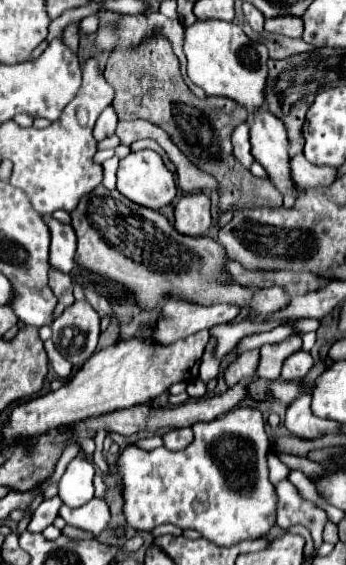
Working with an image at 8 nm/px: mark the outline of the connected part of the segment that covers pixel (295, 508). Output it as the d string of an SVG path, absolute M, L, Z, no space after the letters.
M282 479L274 485L278 495L278 507L276 507L276 525L280 529L288 529L290 525L304 525L310 529L312 539L322 539L322 529L328 521L326 513L312 505L310 501L304 501L298 493L298 489L288 481Z

